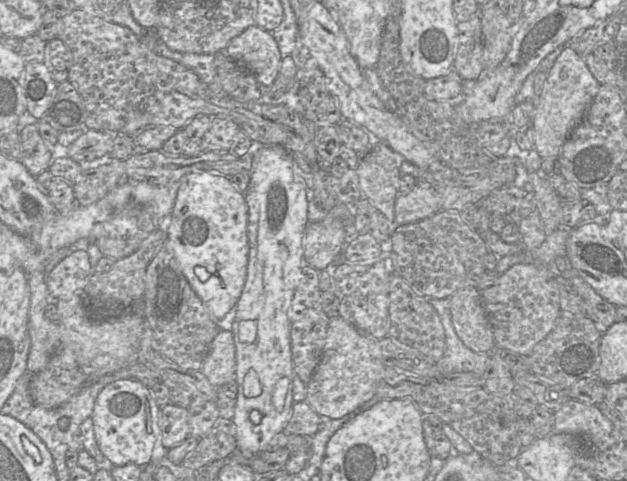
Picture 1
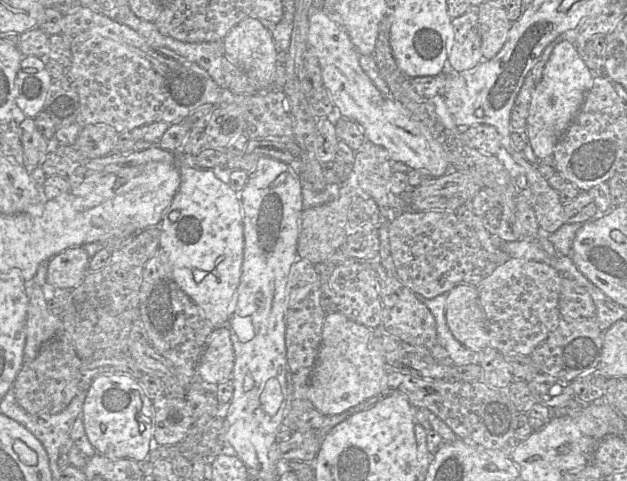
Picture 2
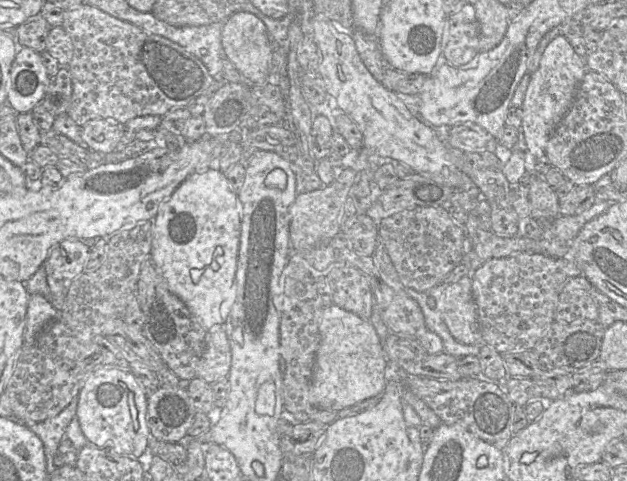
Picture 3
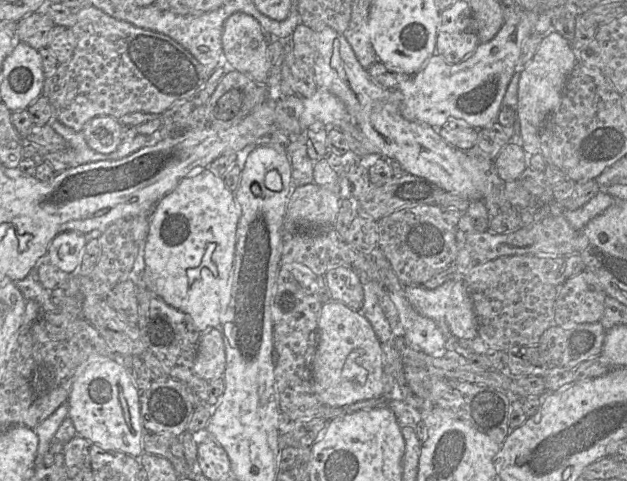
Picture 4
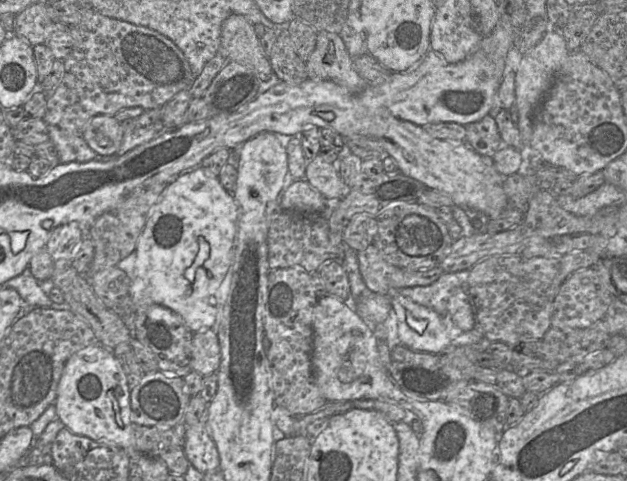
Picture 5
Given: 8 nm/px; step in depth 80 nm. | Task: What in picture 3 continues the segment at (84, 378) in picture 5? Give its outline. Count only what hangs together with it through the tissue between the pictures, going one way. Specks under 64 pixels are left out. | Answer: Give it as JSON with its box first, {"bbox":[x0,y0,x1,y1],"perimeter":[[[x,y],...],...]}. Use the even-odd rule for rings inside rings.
{"bbox":[76,367,150,457],"perimeter":[[[114,367],[95,370],[87,379],[78,395],[76,418],[89,441],[109,453],[141,457],[149,446],[150,431],[147,424],[148,397],[131,371]]]}

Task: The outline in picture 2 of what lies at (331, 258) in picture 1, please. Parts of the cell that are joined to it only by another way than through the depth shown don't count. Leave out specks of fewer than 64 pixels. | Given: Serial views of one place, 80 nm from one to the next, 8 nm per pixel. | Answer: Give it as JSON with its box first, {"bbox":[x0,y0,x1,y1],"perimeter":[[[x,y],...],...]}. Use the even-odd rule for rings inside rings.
{"bbox":[297,170,368,264],"perimeter":[[[352,170],[339,188],[339,195],[329,202],[303,209],[300,220],[297,253],[311,264],[323,263],[331,254],[340,249],[346,237],[346,223],[350,204],[355,196],[368,195],[357,188],[357,178]]]}

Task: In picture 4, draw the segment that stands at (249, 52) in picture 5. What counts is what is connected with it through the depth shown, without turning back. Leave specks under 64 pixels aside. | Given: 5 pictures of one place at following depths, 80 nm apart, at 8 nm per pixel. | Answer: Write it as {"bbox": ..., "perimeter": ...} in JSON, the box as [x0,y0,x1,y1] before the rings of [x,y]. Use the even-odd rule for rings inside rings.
{"bbox":[222,12,269,84],"perimeter":[[[236,12],[230,15],[222,30],[222,49],[224,63],[259,84],[267,84],[269,77],[268,42],[260,23],[251,15]]]}

